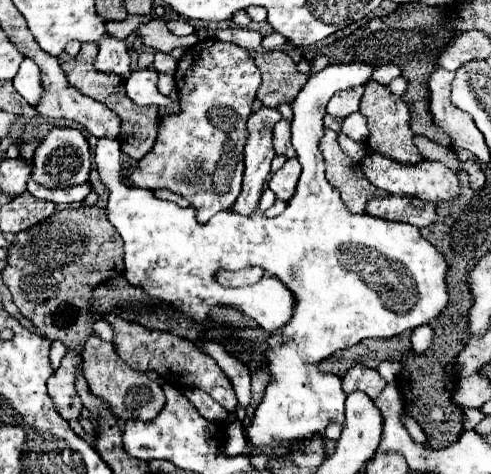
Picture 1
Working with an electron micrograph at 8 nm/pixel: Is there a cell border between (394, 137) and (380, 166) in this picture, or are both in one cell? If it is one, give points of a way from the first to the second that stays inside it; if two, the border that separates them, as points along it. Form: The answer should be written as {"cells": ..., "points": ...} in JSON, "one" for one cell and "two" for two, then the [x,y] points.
{"cells":"two","points":[[372,152],[384,154],[386,157],[394,159],[394,161],[410,165],[423,160]]}

